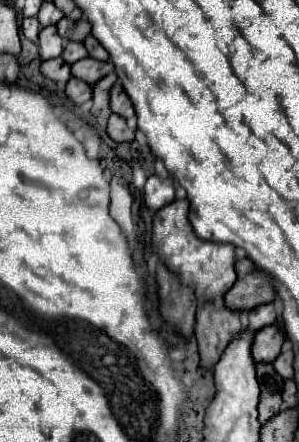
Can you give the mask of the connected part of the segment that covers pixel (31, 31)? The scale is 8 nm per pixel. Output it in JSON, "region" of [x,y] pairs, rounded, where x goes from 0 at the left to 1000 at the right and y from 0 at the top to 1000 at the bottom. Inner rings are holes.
{"region":[[[77,41],[70,68],[77,68],[77,77],[84,77],[104,95],[124,95],[124,81],[130,81],[130,72],[137,72],[137,54],[130,54],[124,41]]]}

